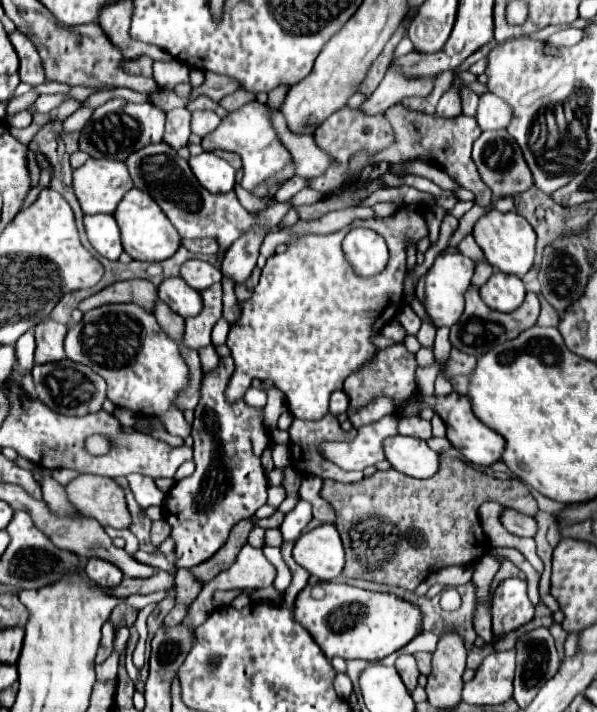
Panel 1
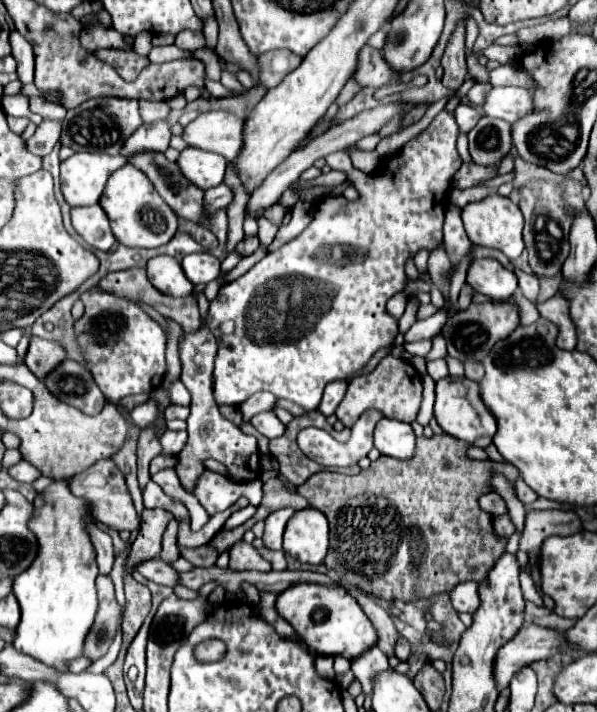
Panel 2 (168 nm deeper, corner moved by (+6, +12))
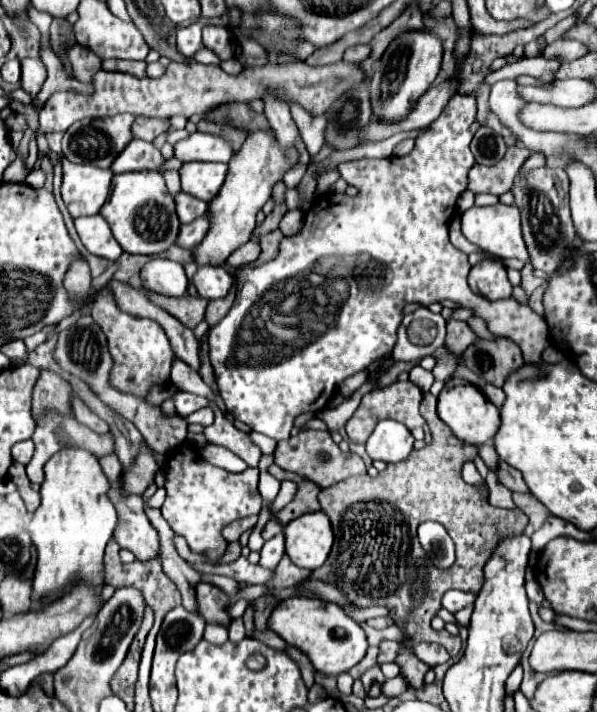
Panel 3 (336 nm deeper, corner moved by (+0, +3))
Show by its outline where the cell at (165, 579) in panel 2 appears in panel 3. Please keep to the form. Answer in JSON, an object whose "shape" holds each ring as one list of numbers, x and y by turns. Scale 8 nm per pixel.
{"shape":[[201,581,195,585,195,597,197,597,197,611,199,611,199,615,205,617,207,623,229,625,229,621,231,621,227,615,229,597,221,589]]}

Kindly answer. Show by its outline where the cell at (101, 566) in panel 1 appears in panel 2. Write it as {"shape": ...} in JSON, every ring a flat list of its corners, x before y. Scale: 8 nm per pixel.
{"shape":[[97,576,97,594,99,594,99,608,91,630,87,632,83,656,87,658,101,658,107,654,121,620,121,606,117,604,113,582,109,576]]}

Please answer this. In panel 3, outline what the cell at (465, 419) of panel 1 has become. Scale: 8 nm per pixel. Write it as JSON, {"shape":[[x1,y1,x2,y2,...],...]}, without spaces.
{"shape":[[451,379,445,383,443,391,439,393,437,413,457,439,461,439,465,443,473,443,473,445,491,443,497,435,497,429,501,427,499,409,483,395,481,389,477,389,475,385,469,385,465,381,459,381,459,379]]}

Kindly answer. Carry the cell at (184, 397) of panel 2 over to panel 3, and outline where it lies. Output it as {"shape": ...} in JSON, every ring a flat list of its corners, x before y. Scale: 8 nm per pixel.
{"shape":[[177,391,173,397,173,403,175,403,175,409,177,409,177,415,181,417,187,417,191,415,193,411,201,409,201,407,207,407,207,401,199,395,193,395,193,393,185,393,185,391]]}

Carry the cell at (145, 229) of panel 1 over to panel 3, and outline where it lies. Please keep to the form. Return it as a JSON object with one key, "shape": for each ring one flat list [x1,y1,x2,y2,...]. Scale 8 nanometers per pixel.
{"shape":[[127,171,115,175,111,197,101,207,101,215,109,223,113,237,119,241,123,251,139,255,165,253,171,245,175,245,181,227,173,197,169,195,165,181,157,171]]}

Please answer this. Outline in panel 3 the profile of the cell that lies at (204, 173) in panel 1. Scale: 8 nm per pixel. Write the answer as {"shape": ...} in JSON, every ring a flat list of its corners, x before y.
{"shape":[[183,163,179,175,181,175,181,189,185,193,209,203,219,193,225,181,227,165,225,163]]}

